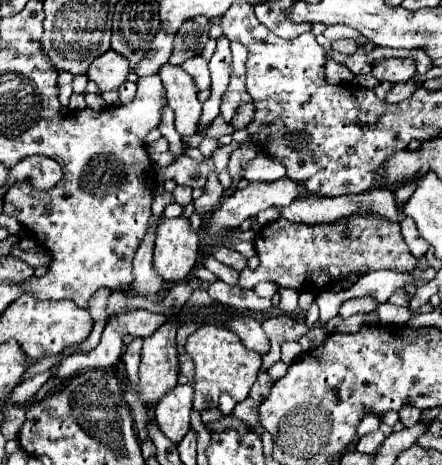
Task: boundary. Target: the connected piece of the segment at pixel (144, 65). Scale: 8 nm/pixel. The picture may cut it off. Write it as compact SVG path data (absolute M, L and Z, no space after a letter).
M159 31L151 43L151 49L149 53L145 55L145 59L139 61L135 73L139 77L143 75L155 75L159 71L159 67L169 61L171 57L171 51L173 51L173 39L175 35L173 33L167 33L167 31Z

